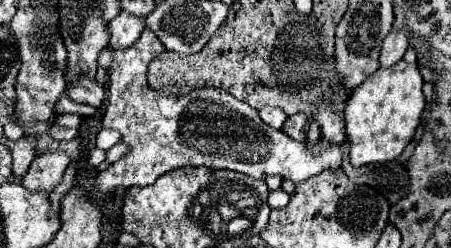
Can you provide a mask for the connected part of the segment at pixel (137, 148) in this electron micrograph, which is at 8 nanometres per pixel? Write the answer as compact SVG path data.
M148 27L134 45L114 51L108 85L108 109L104 111L102 127L120 131L122 143L128 151L118 161L108 165L106 171L102 171L102 181L106 185L146 187L160 175L188 165L232 169L254 179L278 175L298 185L314 173L320 173L320 169L340 167L342 149L338 145L332 145L332 149L326 149L314 157L304 145L296 143L284 131L266 125L254 107L238 101L222 89L196 89L186 97L168 97L150 89L146 81L148 61L158 57L162 51L164 45Z

